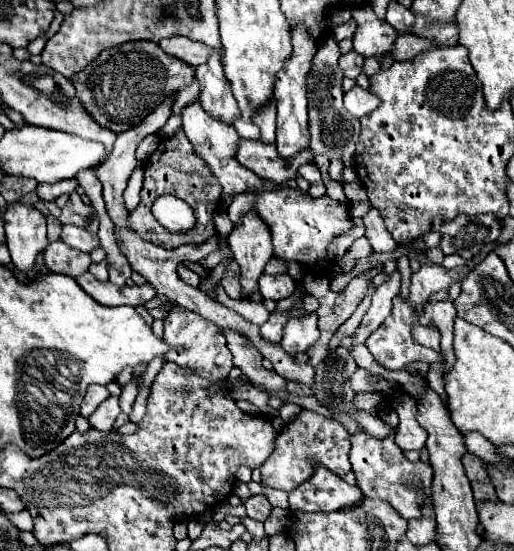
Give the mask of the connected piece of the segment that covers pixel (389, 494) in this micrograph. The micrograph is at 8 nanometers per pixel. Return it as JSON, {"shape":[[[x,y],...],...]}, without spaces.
{"shape":[[[365,431],[355,433],[351,437],[351,465],[357,477],[357,487],[367,497],[385,499],[405,519],[413,519],[421,515],[419,513],[421,499],[431,493],[433,469],[423,461],[411,463],[403,455],[399,445],[395,445],[395,433],[389,433],[385,439],[377,439]]]}

